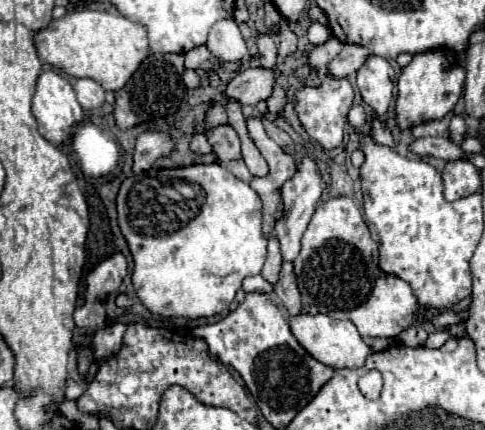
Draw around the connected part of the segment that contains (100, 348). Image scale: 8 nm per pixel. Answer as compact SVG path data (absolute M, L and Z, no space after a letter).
M115 323L111 327L105 327L101 331L97 331L95 339L93 339L93 353L97 359L107 359L113 353L117 353L117 349L121 347L121 339L126 332L127 326L123 323Z

